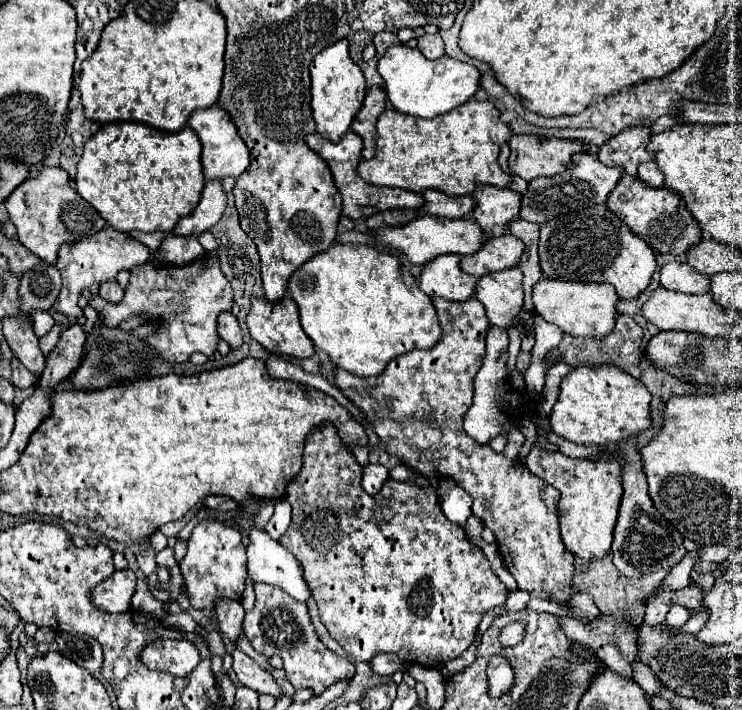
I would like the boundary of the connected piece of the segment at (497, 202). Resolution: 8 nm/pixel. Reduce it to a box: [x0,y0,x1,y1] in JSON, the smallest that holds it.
[472,185,520,239]

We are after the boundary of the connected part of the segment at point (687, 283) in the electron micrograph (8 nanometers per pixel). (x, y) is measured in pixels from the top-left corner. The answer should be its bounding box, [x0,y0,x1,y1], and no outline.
[660,261,710,295]

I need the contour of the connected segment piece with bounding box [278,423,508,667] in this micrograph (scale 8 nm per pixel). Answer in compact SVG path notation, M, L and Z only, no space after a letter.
M324 423L310 433L308 453L304 451L304 465L302 465L300 473L288 483L286 501L292 505L292 523L278 541L302 563L304 579L308 581L308 585L312 589L312 595L314 595L318 611L320 611L320 619L326 625L328 633L356 661L370 661L378 653L394 653L406 665L416 663L416 665L424 665L424 667L442 667L446 661L456 659L458 655L462 655L470 647L484 611L488 611L490 607L496 607L496 605L504 605L504 601L506 601L508 591L502 585L502 581L496 577L496 573L490 569L490 561L486 559L484 551L480 547L476 547L474 543L470 543L464 529L454 525L452 521L448 521L446 515L440 511L436 489L430 485L418 487L414 483L396 481L390 477L384 481L380 493L368 495L362 487L362 465L356 461L352 451L342 443L336 427L332 423Z

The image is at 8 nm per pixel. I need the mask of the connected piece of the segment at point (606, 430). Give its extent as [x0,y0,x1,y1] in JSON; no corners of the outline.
[550,367,650,445]

